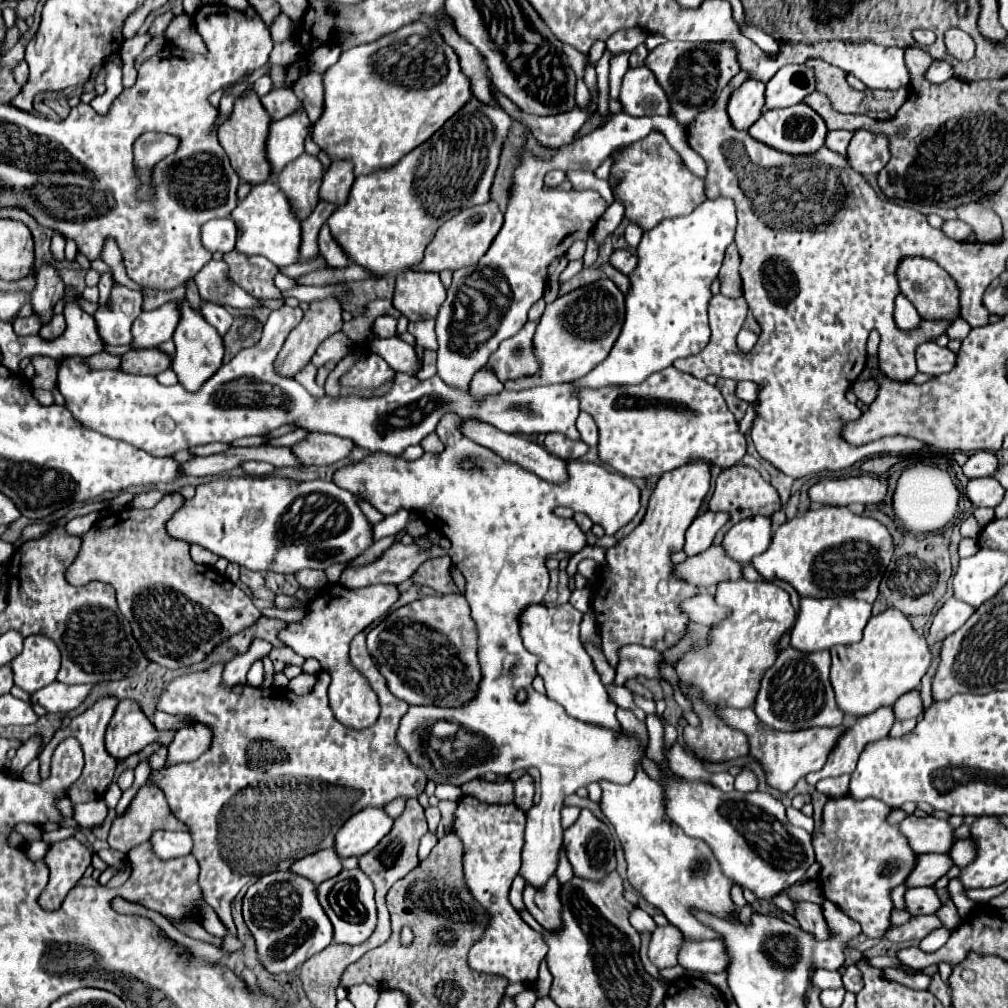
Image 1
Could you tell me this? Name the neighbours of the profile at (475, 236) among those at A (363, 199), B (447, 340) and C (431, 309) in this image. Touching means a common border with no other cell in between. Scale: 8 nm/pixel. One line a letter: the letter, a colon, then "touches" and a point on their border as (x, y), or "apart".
A: touches (442, 225)
B: touches (488, 247)
C: touches (425, 271)

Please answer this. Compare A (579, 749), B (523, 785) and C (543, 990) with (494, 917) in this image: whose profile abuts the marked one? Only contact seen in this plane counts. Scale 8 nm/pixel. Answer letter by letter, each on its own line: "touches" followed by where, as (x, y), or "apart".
A: touches (523, 842)
B: touches (519, 807)
C: touches (537, 972)

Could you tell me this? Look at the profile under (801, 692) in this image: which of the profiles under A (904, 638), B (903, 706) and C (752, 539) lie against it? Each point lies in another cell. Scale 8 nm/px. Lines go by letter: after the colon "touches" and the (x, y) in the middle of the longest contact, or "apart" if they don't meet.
A: touches (832, 687)
B: apart
C: apart

